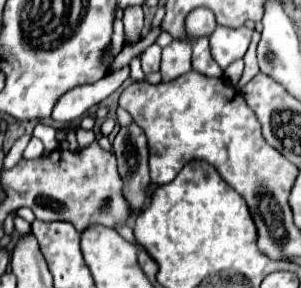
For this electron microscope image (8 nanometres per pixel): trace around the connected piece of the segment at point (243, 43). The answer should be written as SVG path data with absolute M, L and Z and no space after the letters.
M217 25L209 37L211 56L221 68L227 68L231 62L245 56L251 44L252 30L247 28L223 28Z

